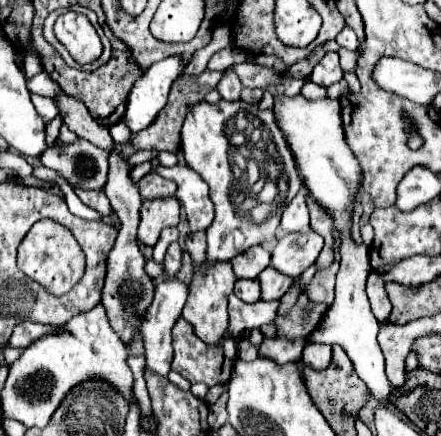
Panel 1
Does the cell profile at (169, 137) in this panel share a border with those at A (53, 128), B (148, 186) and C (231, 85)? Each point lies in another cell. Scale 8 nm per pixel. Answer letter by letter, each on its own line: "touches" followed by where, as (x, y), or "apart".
A: apart
B: apart
C: touches (219, 80)

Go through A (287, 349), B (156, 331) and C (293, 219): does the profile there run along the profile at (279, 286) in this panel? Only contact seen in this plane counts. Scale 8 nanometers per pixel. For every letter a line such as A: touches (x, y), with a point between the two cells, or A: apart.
A: apart
B: apart
C: apart

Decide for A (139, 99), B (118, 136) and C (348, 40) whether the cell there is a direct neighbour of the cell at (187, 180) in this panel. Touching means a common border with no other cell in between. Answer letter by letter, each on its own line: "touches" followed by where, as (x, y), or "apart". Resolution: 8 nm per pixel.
A: apart
B: apart
C: apart

